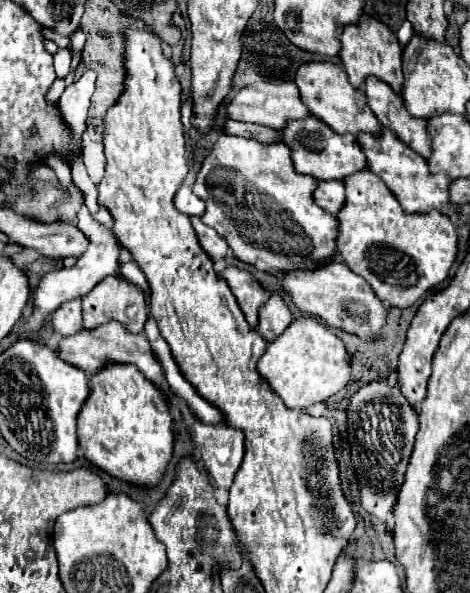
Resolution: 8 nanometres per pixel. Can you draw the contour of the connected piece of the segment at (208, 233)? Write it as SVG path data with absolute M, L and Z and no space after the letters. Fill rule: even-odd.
M191 217L191 223L193 223L193 229L197 233L197 239L201 243L201 247L209 253L209 257L213 261L219 261L223 257L227 257L229 253L229 245L225 243L225 239L209 225L205 225L199 217Z

